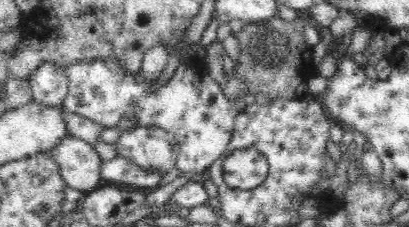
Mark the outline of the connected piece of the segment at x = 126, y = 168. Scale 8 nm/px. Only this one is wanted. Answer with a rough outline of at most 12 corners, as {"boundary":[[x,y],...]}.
{"boundary":[[119,155],[100,165],[100,185],[156,187],[163,176]]}

